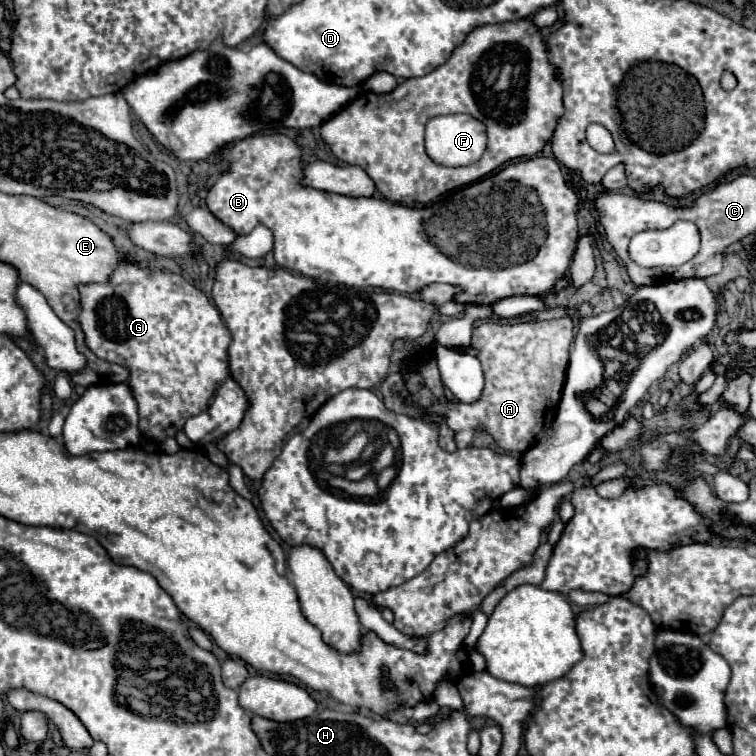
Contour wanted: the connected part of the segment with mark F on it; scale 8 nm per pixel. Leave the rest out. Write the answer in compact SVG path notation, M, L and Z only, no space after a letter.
M444 115L426 123L426 153L440 165L460 167L476 163L486 149L486 129L470 115Z

